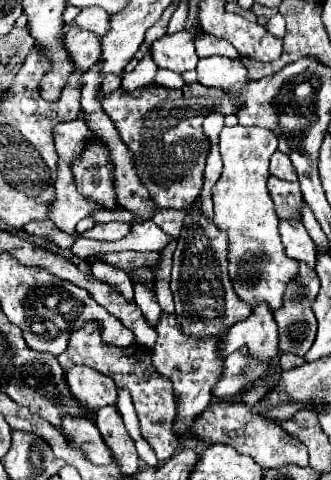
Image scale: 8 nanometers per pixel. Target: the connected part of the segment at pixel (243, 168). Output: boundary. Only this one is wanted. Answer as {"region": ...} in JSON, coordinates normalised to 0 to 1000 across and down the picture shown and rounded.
{"region":[[[677,265],[665,277],[665,323],[677,335],[677,356],[659,381],[640,390],[647,419],[647,465],[689,481],[695,494],[695,581],[725,619],[743,619],[755,635],[804,627],[816,644],[852,635],[852,610],[864,585],[894,573],[900,548],[864,531],[852,519],[852,498],[840,485],[840,448],[816,419],[804,373],[816,323],[840,310],[840,290],[828,277],[792,265]]]}

